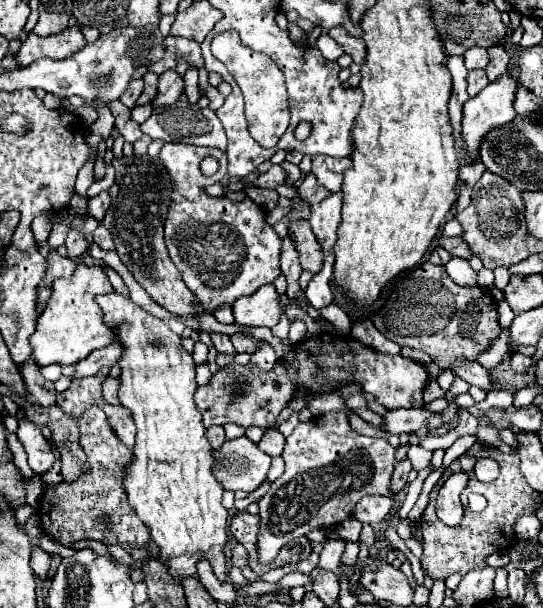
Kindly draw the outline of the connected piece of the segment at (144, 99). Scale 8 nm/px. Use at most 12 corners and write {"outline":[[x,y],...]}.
{"outline":[[144,75],[144,93],[138,105],[150,103],[156,97],[158,75]]}

